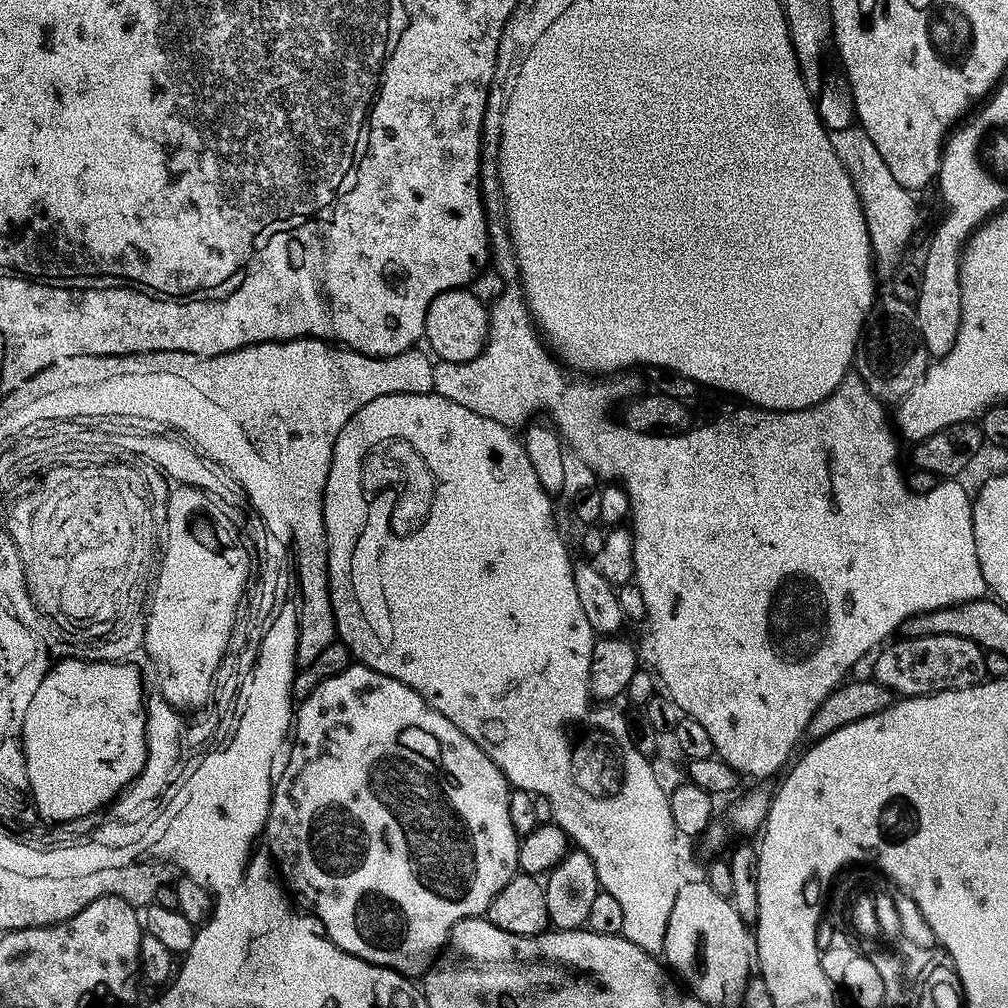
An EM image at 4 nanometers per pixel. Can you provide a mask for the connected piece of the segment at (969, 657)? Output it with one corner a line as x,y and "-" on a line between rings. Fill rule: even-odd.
917,636
901,641
901,644
889,643
875,657
876,683
886,686
897,697
936,696
940,692
957,692
985,683
988,676
985,651
974,642
953,636

